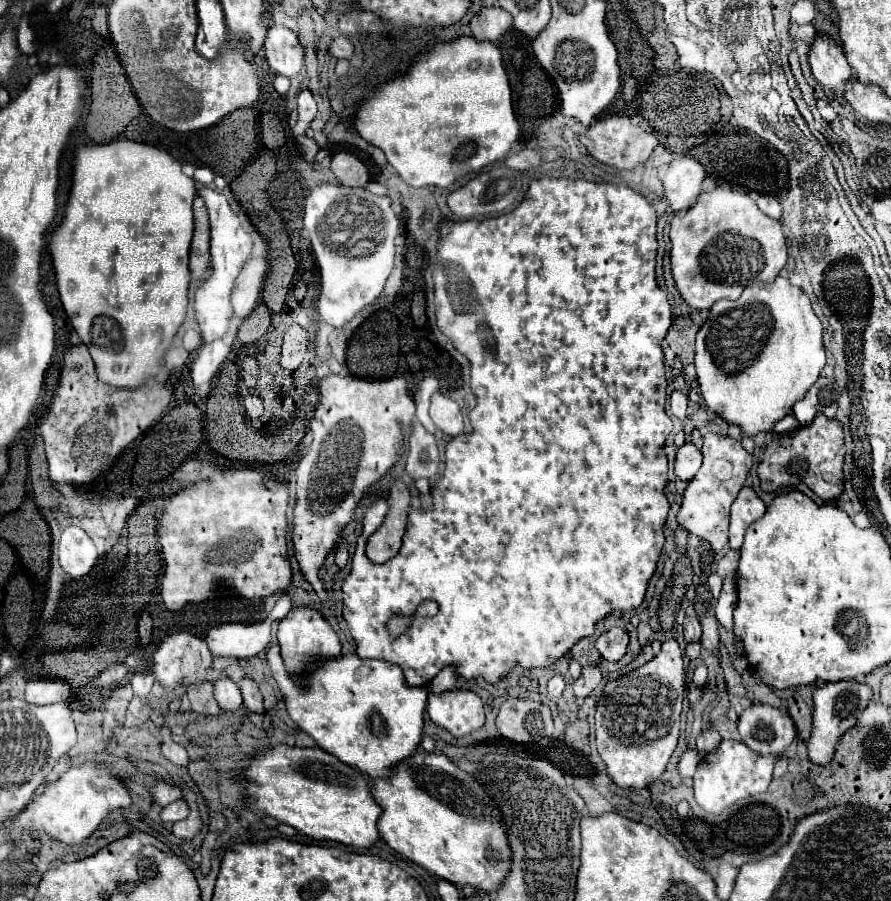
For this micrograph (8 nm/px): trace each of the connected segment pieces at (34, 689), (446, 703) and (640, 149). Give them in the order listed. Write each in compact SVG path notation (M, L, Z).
M33 679L27 681L25 699L35 705L49 705L67 701L71 697L71 687L63 685L65 681L45 681L45 679Z
M451 689L443 693L429 693L427 713L431 721L451 735L461 737L485 723L483 701L473 691Z
M607 115L601 117L599 121L595 121L583 135L581 135L581 143L587 147L587 151L601 163L617 167L617 169L635 169L637 165L645 163L653 149L659 145L657 137L647 133L645 129L641 129L639 125L633 125L629 117L625 115Z

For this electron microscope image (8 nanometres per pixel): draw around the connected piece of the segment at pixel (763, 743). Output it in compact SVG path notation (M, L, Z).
M751 705L739 717L737 727L743 743L759 755L781 757L797 737L789 713L769 705Z

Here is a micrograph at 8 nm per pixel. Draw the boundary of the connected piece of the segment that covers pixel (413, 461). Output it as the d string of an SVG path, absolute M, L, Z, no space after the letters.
M415 425L409 435L409 455L407 455L405 471L413 481L419 479L429 481L439 471L437 441L423 425Z

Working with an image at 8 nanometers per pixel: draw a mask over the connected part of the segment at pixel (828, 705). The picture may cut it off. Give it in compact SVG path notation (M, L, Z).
M839 681L839 683L825 683L825 687L813 693L815 709L813 709L813 733L809 741L809 759L817 765L829 763L829 753L835 749L839 735L849 731L867 703L873 699L873 689L859 681Z

